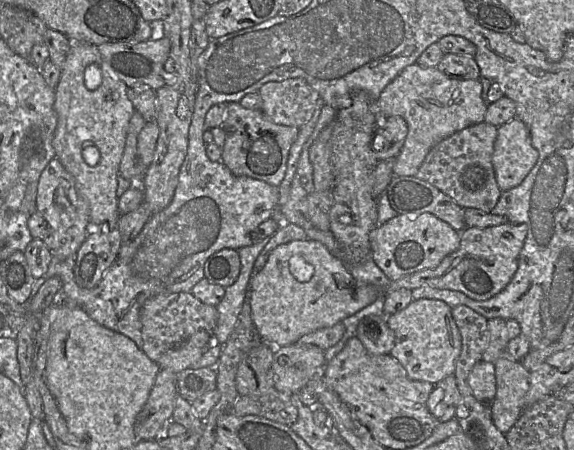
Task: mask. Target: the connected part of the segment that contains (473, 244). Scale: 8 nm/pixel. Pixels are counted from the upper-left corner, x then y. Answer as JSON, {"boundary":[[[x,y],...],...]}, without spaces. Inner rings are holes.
{"boundary":[[[510,222],[494,227],[466,226],[460,232],[459,248],[446,256],[438,266],[424,269],[390,281],[387,293],[399,289],[413,290],[424,285],[459,291],[473,300],[487,300],[502,291],[513,278],[518,257],[527,234],[525,224]]]}

